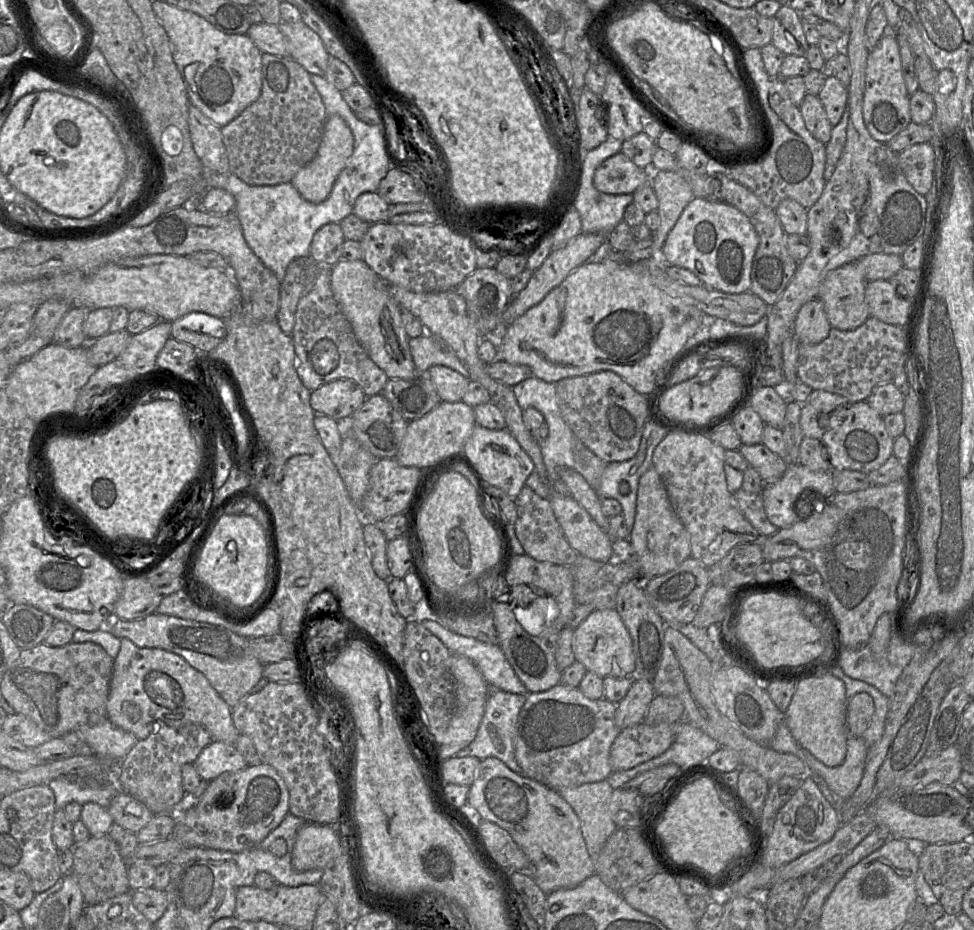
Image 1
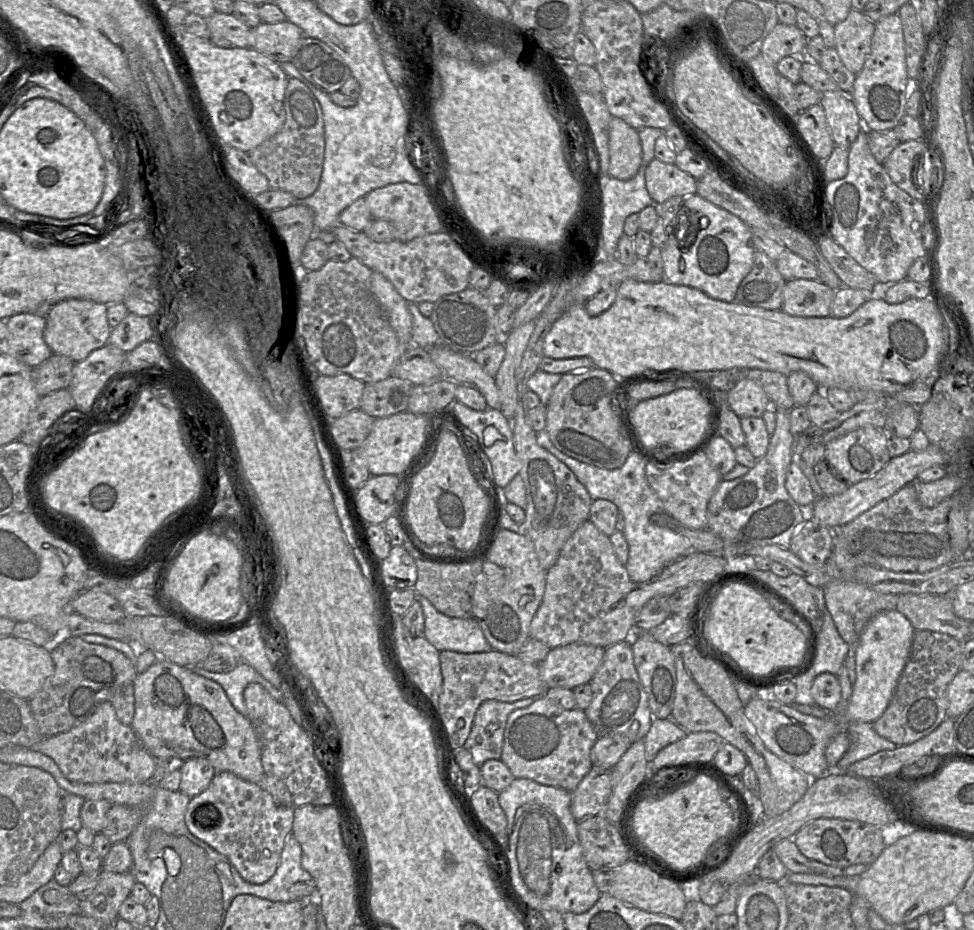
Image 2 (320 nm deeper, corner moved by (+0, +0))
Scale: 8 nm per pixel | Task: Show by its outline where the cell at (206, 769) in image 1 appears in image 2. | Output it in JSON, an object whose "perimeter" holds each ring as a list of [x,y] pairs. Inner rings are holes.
{"perimeter":[[[190,758],[180,762],[180,773],[179,790],[192,798],[207,789],[217,771],[206,759]]]}

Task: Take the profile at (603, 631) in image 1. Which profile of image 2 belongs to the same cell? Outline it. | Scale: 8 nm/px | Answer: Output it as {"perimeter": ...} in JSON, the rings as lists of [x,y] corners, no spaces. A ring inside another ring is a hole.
{"perimeter":[[[582,643],[552,648],[538,664],[545,692],[549,688],[574,689],[589,683],[602,662],[605,649]]]}

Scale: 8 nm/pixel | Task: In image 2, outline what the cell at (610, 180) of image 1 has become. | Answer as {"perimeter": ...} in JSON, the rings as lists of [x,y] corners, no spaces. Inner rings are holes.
{"perimeter":[[[654,158],[645,171],[646,189],[655,205],[677,196],[696,194],[696,179],[674,164]]]}

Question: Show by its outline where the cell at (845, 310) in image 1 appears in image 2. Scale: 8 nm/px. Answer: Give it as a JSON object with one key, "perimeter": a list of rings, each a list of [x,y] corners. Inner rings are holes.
{"perimeter":[[[788,280],[783,290],[782,310],[799,317],[828,317],[835,291],[818,280]]]}

